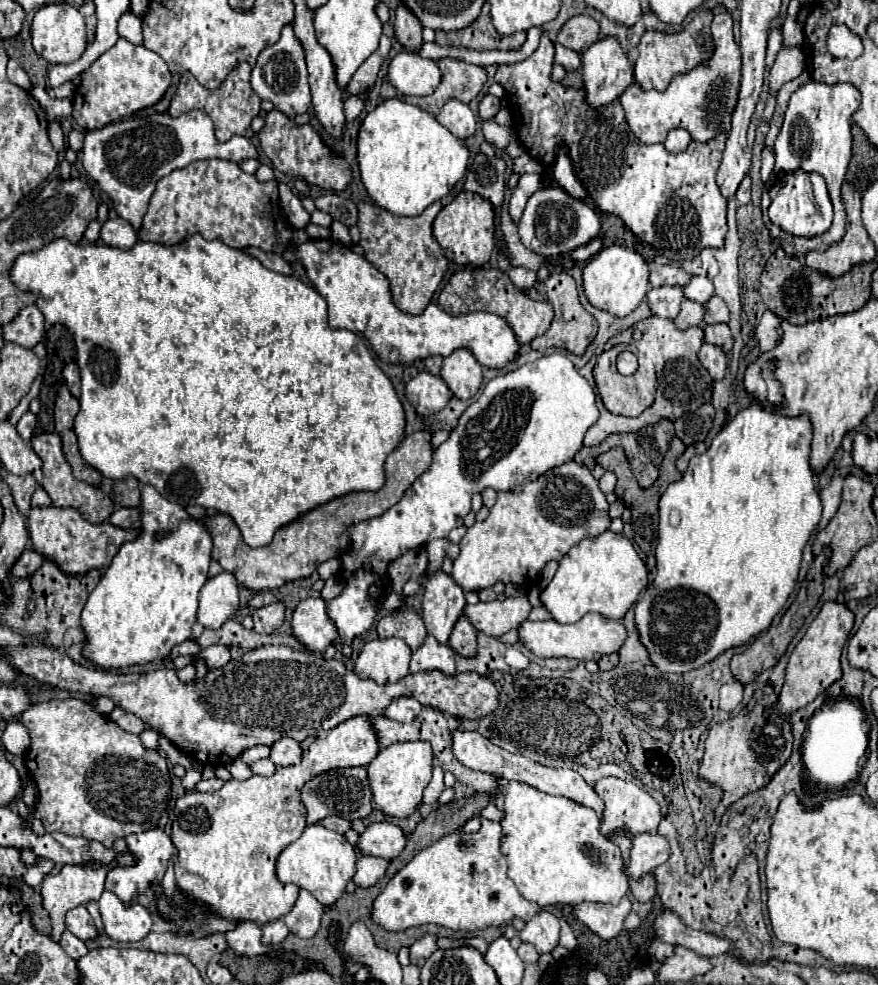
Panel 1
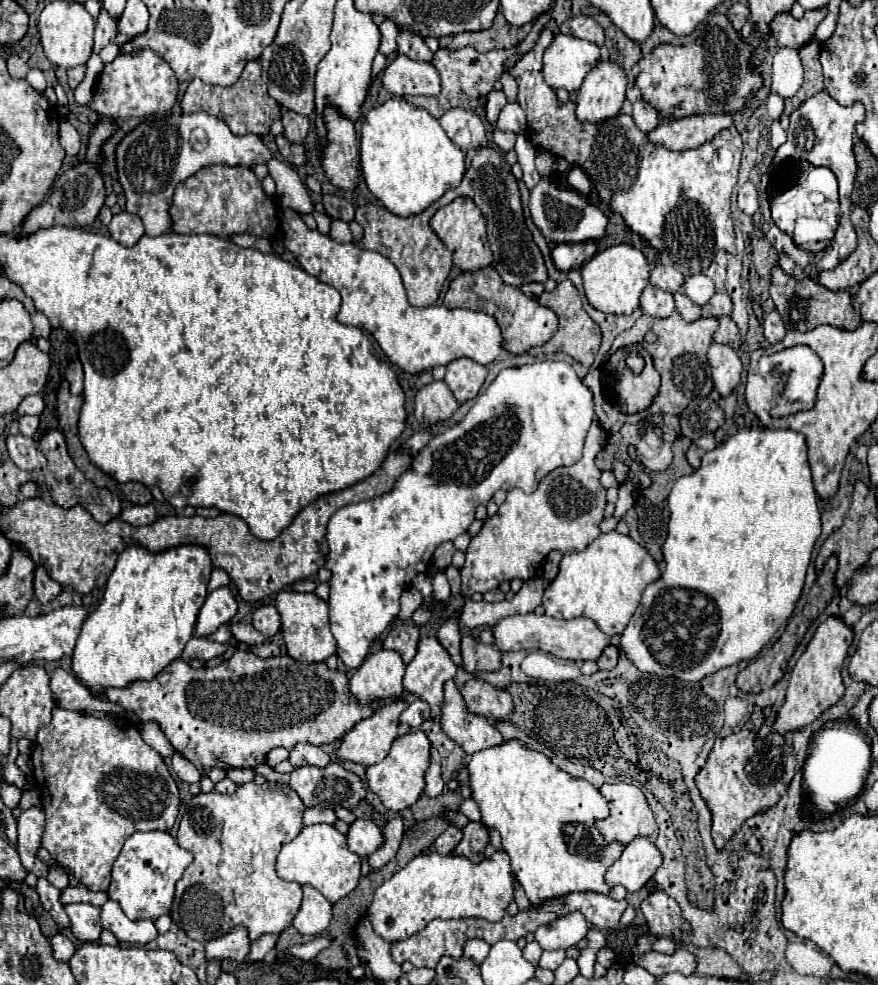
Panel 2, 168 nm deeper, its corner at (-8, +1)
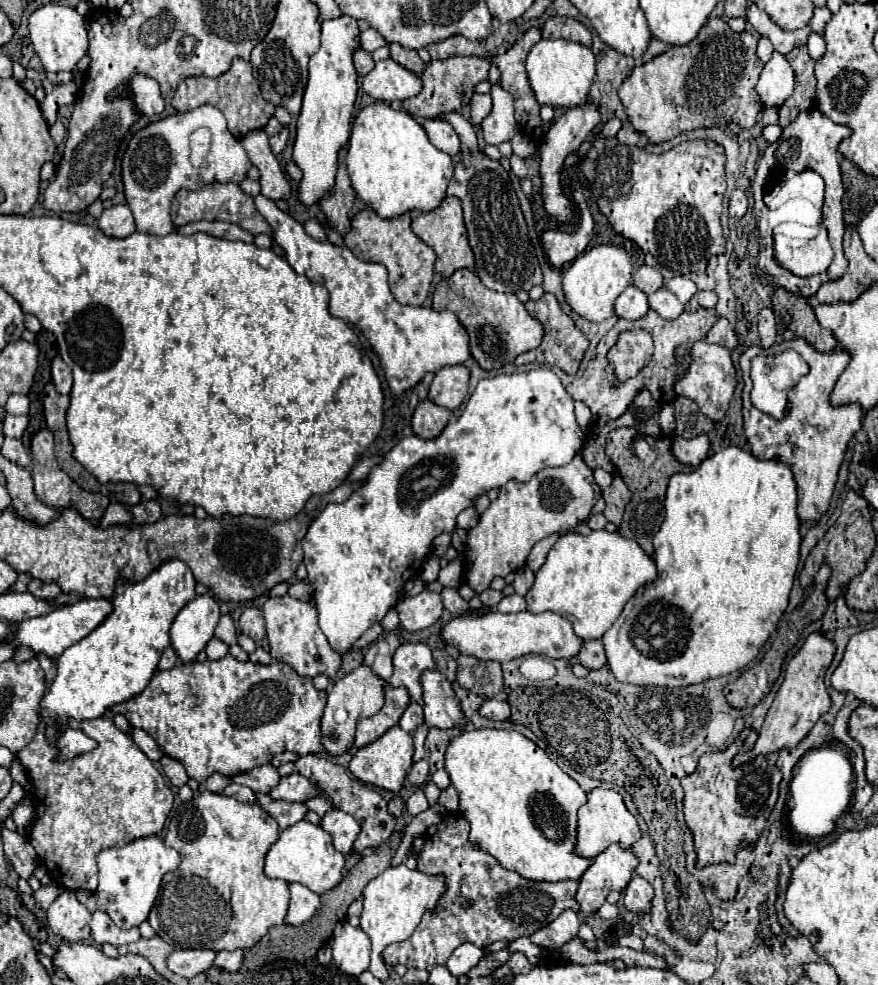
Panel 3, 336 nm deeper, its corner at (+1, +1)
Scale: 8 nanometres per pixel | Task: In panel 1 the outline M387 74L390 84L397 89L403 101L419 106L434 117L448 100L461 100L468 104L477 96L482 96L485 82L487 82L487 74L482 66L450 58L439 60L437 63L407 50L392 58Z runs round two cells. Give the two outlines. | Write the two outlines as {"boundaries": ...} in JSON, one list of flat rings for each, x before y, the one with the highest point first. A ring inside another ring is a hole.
{"boundaries":[[[404,50,390,61,387,78,400,96,428,96,438,88,442,71,438,63]],[[450,58,439,60,438,66,442,71,438,88,428,96,403,95,403,101,419,106,436,117,448,100,461,100,468,104,484,93,487,74,482,66]]]}

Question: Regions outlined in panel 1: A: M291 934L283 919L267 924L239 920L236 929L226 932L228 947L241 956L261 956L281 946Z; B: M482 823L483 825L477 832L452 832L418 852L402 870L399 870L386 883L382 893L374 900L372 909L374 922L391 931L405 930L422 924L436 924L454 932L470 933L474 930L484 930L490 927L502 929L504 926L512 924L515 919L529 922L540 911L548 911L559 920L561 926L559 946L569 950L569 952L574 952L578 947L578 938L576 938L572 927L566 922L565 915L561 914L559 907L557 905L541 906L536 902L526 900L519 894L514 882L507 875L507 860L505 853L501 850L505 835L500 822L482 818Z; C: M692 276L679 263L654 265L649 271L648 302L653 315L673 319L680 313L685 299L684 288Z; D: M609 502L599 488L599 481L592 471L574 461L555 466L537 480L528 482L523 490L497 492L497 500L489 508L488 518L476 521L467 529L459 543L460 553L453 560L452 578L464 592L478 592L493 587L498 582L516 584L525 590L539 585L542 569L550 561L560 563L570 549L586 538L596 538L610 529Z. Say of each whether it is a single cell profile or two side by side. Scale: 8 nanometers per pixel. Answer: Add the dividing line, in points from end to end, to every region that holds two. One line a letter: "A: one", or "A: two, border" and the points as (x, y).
A: two, border (263, 925), (261, 928), (261, 938), (274, 948)
B: one
C: two, border (682, 286), (661, 285), (650, 287)
D: one

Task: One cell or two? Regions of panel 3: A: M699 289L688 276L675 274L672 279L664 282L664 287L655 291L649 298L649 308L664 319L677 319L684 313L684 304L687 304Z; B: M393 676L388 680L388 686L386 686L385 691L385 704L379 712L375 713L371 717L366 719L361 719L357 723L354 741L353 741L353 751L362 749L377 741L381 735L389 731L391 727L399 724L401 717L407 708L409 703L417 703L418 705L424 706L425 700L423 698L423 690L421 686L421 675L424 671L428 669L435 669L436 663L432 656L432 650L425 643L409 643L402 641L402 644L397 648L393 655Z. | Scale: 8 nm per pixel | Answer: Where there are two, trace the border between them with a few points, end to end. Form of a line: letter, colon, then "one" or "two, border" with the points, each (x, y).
A: two, border (664, 287), (668, 288), (684, 303)
B: two, border (388, 685), (402, 686), (412, 701)

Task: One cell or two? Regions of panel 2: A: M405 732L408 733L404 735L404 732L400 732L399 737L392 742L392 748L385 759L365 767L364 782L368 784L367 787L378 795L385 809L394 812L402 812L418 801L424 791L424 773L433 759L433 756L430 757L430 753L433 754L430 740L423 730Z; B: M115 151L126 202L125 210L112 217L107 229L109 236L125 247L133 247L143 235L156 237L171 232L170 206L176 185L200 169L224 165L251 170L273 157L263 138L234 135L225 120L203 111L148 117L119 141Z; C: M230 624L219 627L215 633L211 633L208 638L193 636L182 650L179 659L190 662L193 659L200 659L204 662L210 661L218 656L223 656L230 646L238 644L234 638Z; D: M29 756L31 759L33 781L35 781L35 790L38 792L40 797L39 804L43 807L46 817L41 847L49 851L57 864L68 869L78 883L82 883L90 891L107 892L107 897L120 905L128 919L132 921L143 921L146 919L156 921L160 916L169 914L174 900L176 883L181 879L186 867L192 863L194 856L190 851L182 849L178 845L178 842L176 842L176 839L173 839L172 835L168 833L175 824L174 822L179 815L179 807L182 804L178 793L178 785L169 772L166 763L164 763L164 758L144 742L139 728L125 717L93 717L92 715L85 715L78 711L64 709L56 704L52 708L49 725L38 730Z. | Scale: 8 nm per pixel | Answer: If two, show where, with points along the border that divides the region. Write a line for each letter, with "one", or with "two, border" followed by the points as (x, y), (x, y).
A: one
B: two, border (125, 210), (139, 218), (144, 227), (145, 234)
C: two, border (207, 638), (222, 643), (227, 643), (233, 638)
D: two, border (167, 832), (159, 829), (134, 832), (123, 843), (113, 861), (107, 891)

